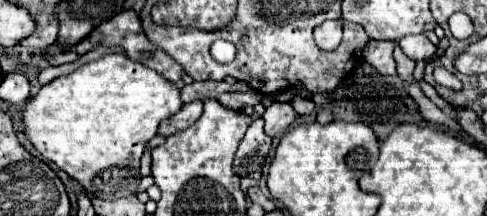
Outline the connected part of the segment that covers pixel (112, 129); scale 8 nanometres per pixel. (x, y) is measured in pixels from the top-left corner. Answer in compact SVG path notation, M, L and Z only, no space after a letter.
M108 54L100 60L80 66L68 76L60 76L54 82L42 86L38 94L26 104L22 122L24 132L42 156L76 178L88 194L104 200L114 200L120 196L136 194L142 176L128 172L140 172L140 158L146 144L158 134L160 122L174 116L182 106L184 102L180 98L178 84L140 62L130 60L126 54Z

